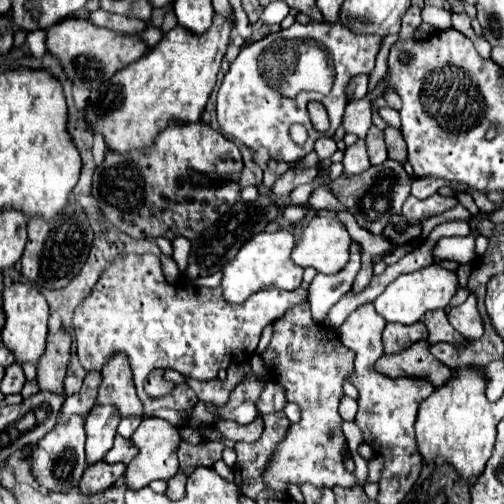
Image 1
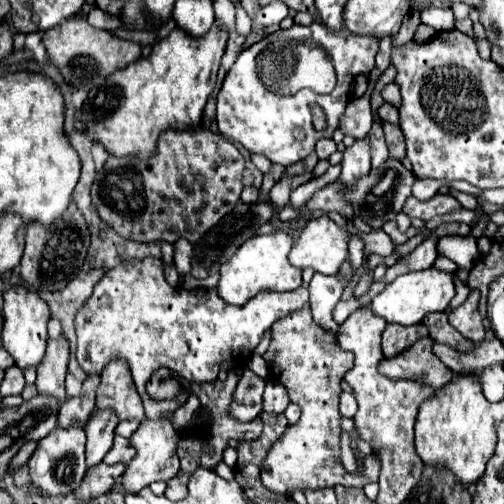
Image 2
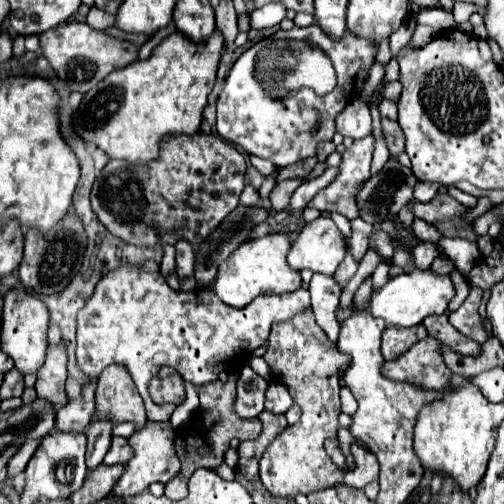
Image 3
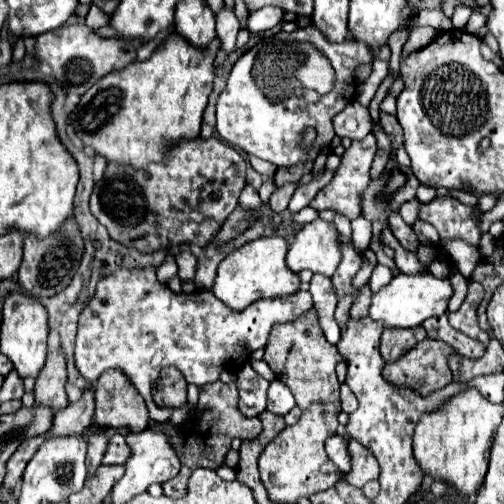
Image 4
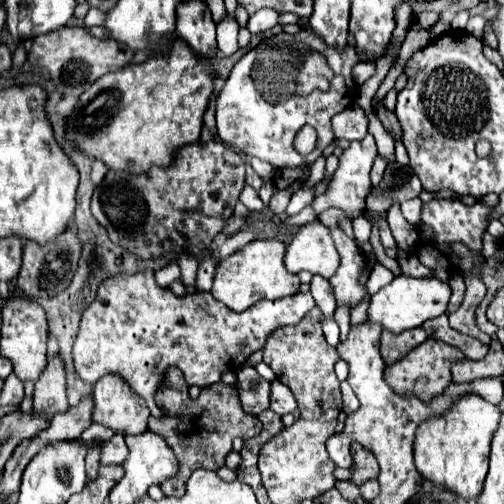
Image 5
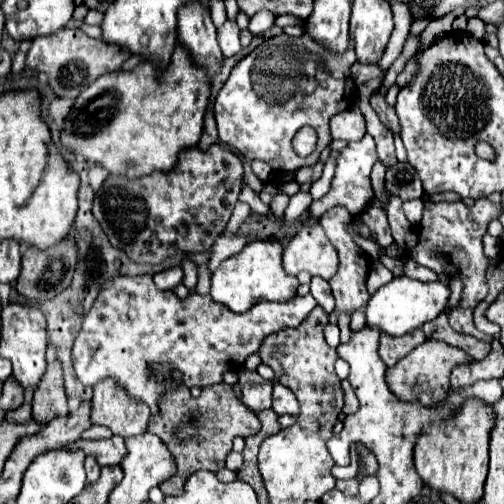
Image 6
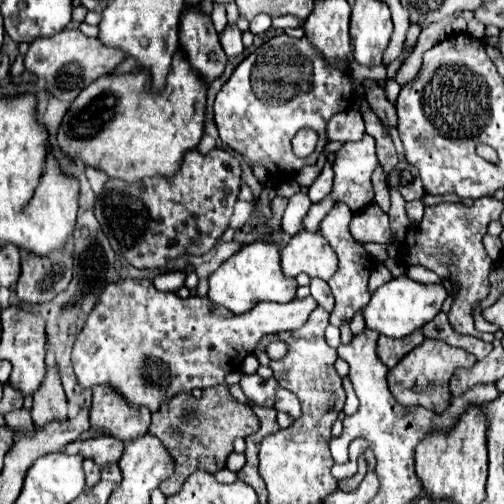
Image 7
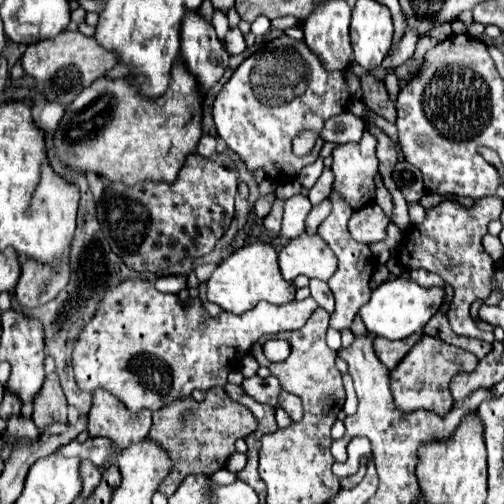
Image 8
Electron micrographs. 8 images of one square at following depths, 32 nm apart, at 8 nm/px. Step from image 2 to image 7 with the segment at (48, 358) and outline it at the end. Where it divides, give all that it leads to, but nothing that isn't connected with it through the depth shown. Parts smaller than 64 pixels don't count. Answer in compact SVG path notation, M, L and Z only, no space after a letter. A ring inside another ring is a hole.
M52 366L48 368L40 388L34 392L32 420L36 426L46 426L52 420L66 418L66 412L68 412L68 404L66 404L60 372L56 366Z

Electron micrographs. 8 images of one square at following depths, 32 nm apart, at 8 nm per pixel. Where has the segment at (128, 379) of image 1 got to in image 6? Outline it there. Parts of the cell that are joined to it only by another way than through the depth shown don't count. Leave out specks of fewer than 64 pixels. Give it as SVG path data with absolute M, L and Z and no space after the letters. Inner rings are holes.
M104 380L94 386L92 424L102 424L114 434L128 438L144 434L148 418L148 406L140 400L132 400L132 396L128 396L114 380Z

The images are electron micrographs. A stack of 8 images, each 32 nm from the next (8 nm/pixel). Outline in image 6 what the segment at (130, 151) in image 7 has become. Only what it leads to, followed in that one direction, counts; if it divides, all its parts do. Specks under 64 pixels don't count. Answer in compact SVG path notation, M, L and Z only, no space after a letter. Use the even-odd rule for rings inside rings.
M176 44L176 52L172 52L172 64L168 64L168 72L160 76L162 80L156 80L156 68L152 64L138 64L132 70L118 70L112 74L100 76L92 86L88 86L76 100L72 112L64 120L62 130L62 144L84 156L90 162L102 164L110 174L122 174L128 178L140 178L146 174L152 174L154 170L168 172L176 166L178 154L184 148L196 146L202 128L204 128L204 112L210 98L210 86L212 82L192 60L188 60L188 52Z

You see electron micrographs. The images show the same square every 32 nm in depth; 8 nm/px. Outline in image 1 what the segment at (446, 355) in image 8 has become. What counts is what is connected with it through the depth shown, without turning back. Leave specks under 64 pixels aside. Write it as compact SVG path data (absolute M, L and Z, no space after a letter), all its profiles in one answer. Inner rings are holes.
M416 342L398 354L382 354L382 358L376 360L374 368L376 372L388 378L400 378L400 376L424 378L432 382L436 388L442 386L452 376L452 370L440 364L430 354L430 346L426 342Z

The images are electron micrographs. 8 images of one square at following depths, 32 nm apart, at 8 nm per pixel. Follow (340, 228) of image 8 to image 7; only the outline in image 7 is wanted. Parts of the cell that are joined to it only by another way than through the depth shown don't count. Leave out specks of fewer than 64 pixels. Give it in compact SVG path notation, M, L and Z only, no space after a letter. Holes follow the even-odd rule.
M336 204L336 206L324 216L324 220L320 222L320 230L322 230L324 238L332 244L332 248L334 248L334 252L338 254L338 260L340 260L338 272L328 280L328 284L330 284L330 288L332 288L332 294L334 294L334 298L336 298L336 306L334 306L334 310L332 310L332 314L330 314L330 324L332 324L332 326L340 326L342 320L348 320L348 322L350 322L352 316L354 316L360 308L364 308L364 306L368 304L368 300L370 300L368 276L370 276L370 272L372 272L372 264L374 264L374 262L372 262L370 254L366 252L366 248L352 238L350 230L348 230L350 220L352 220L350 208L348 208L346 204Z

